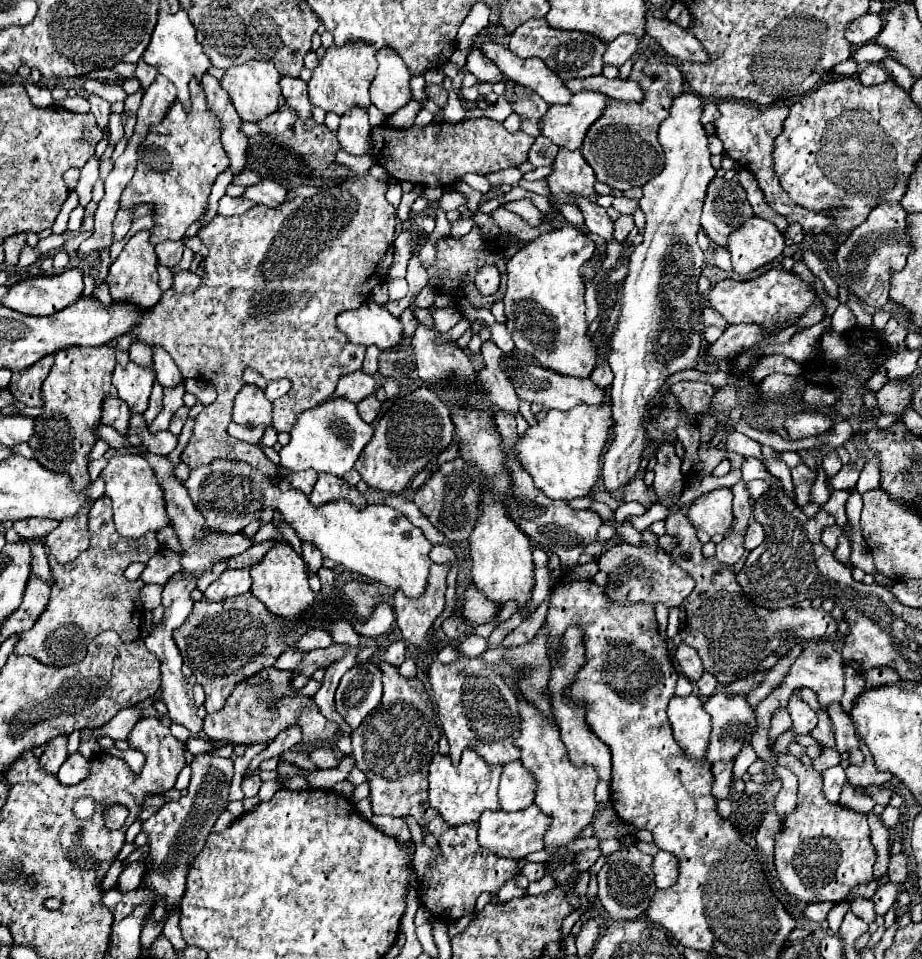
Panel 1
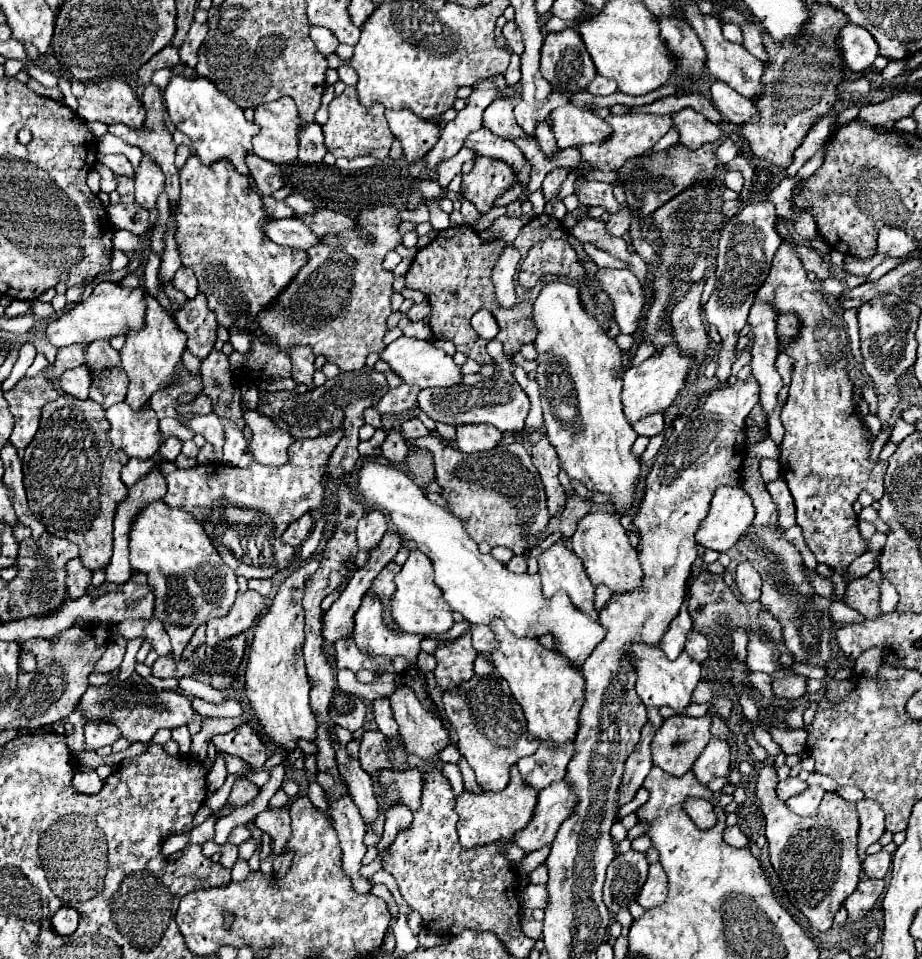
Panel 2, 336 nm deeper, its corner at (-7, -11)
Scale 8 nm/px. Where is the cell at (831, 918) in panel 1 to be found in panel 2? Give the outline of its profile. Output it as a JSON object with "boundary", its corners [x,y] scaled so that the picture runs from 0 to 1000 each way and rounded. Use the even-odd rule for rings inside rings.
{"boundary":[[[933,834],[928,836],[928,845],[933,851],[933,865],[931,865],[931,889],[934,901],[939,895],[939,884],[948,880],[959,868],[959,847],[948,834]]]}

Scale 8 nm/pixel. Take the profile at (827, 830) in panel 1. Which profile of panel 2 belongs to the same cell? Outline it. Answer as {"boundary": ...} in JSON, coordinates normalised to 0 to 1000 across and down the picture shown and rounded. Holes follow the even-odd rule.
{"boundary":[[[829,799],[822,807],[820,830],[826,836],[826,847],[831,853],[831,876],[835,899],[855,932],[859,943],[879,959],[887,970],[898,970],[902,966],[905,953],[911,949],[913,941],[928,928],[933,913],[933,895],[928,884],[931,872],[931,849],[928,838],[911,832],[907,826],[896,826],[887,851],[870,853],[852,843],[852,838],[842,830],[839,822],[844,818],[839,799]]]}

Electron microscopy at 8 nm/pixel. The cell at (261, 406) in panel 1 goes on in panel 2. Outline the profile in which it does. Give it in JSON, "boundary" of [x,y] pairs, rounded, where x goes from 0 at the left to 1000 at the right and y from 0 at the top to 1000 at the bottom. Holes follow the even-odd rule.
{"boundary":[[[269,428],[265,438],[273,448],[271,471],[278,482],[289,486],[306,486],[312,482],[312,465],[319,461],[319,455],[302,446],[291,434],[278,428]]]}

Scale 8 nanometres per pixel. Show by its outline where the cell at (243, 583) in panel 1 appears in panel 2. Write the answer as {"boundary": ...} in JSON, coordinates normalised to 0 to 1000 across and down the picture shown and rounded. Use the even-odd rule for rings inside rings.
{"boundary":[[[258,617],[254,632],[243,644],[228,647],[223,655],[234,655],[234,661],[223,663],[226,674],[234,674],[241,667],[247,667],[256,661],[265,661],[269,655],[275,653],[280,642],[286,638],[289,628],[280,617]]]}

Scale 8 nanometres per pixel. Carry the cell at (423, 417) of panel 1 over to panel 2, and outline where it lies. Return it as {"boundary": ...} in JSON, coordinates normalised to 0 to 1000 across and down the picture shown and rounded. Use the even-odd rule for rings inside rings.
{"boundary":[[[403,532],[399,534],[386,548],[386,559],[388,559],[388,571],[395,576],[401,576],[410,569],[414,559],[421,553],[421,544],[414,534]]]}

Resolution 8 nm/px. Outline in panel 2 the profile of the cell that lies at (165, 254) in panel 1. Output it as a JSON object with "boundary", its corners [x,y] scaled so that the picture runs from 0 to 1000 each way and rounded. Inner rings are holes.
{"boundary":[[[195,279],[193,284],[191,284],[191,288],[189,288],[189,292],[187,292],[187,296],[189,296],[189,300],[191,302],[195,302],[195,304],[200,304],[200,309],[204,311],[204,313],[208,313],[210,309],[213,309],[213,288],[210,288],[210,284],[206,282],[206,279]]]}

